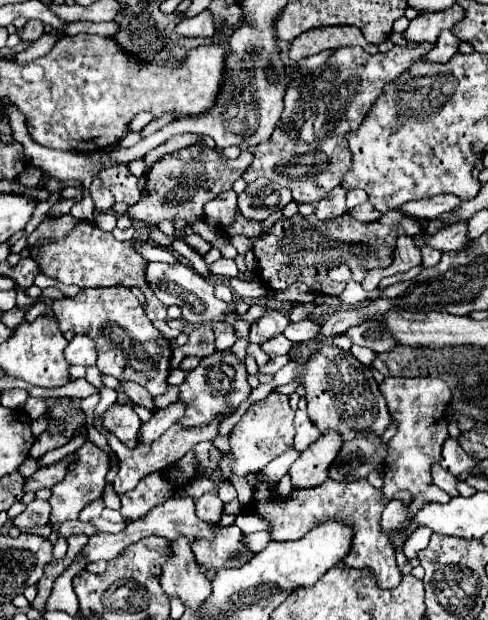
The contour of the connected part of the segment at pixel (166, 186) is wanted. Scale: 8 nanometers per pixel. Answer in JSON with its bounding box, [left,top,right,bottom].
[128,144,252,226]

